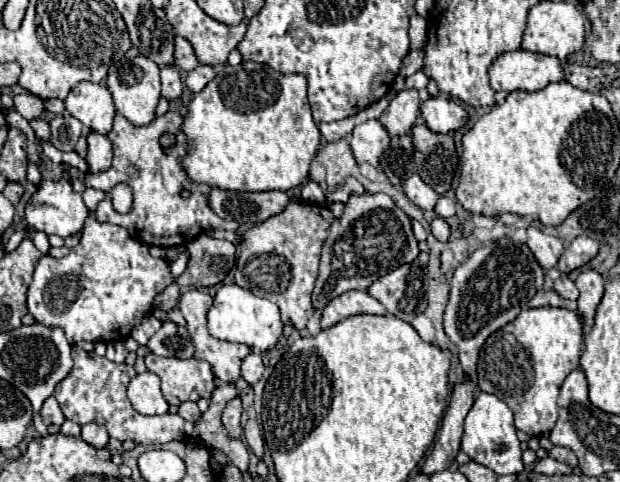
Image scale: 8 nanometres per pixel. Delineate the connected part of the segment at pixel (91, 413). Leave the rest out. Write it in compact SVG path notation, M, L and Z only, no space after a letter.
M72 346L74 368L72 372L56 386L54 398L58 400L64 416L74 420L76 424L96 422L106 426L110 438L120 442L134 440L136 444L154 444L154 442L170 442L170 440L184 440L188 438L190 424L182 420L178 414L162 414L162 416L142 416L138 414L130 400L126 398L126 388L130 380L136 376L134 368L128 364L114 364L104 356L96 356L94 352L86 352L78 346Z

